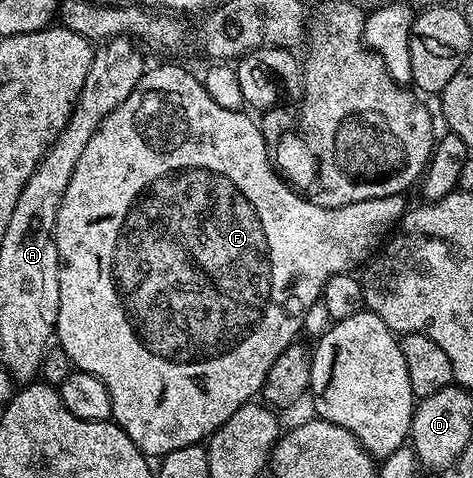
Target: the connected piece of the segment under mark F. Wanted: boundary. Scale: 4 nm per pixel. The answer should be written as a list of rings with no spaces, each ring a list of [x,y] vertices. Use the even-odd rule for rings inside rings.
[[[177,64],[150,67],[139,78],[135,90],[131,90],[127,102],[101,123],[91,142],[87,142],[87,150],[79,154],[79,162],[75,162],[71,182],[67,182],[63,202],[57,211],[53,237],[59,250],[61,269],[56,343],[66,352],[76,371],[95,374],[95,378],[107,386],[107,394],[111,394],[113,423],[119,425],[127,438],[131,438],[137,449],[149,458],[163,457],[171,450],[179,450],[179,446],[208,441],[219,426],[239,410],[239,406],[250,403],[256,397],[253,395],[264,389],[267,370],[271,370],[275,358],[302,335],[307,310],[321,299],[323,286],[327,286],[335,274],[352,273],[356,264],[364,265],[398,227],[407,211],[404,195],[371,198],[367,202],[351,202],[338,208],[313,204],[283,179],[271,159],[271,148],[263,138],[262,125],[257,125],[248,115],[253,117],[245,110],[219,106],[202,81]]]

